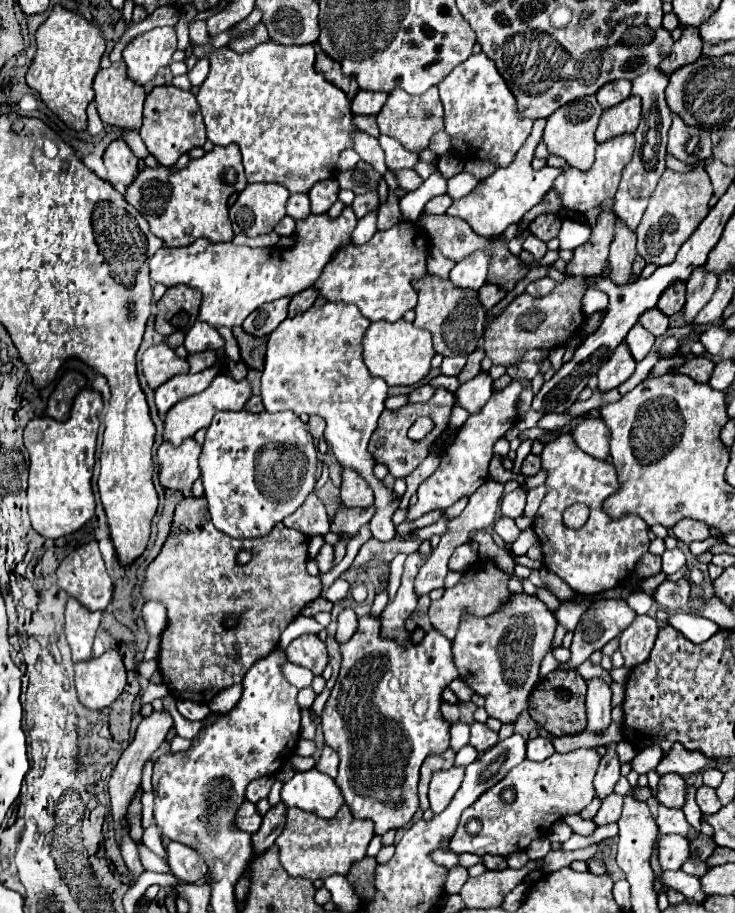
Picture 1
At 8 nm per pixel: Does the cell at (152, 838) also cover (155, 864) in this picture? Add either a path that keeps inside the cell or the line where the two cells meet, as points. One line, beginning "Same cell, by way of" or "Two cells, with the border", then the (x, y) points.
Two cells, with the border (142, 841), (152, 852), (154, 852), (154, 854), (156, 854), (156, 856), (159, 856), (160, 858), (163, 858), (164, 861), (166, 861)

